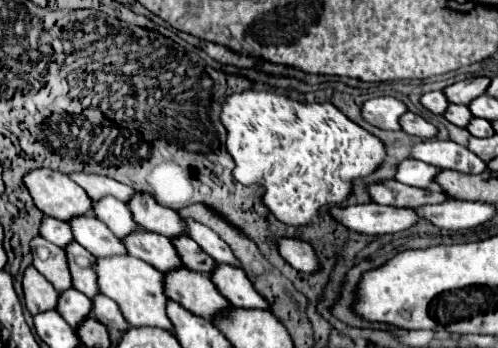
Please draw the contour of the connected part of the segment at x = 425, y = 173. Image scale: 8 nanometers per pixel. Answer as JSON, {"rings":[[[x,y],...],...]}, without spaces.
{"rings":[[[409,158],[409,160],[403,160],[399,164],[395,180],[403,182],[403,184],[409,184],[409,186],[417,186],[417,188],[433,188],[435,176],[439,172],[441,172],[441,168],[435,168],[431,164]]]}

